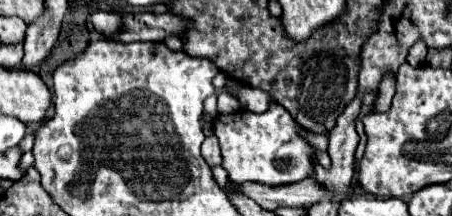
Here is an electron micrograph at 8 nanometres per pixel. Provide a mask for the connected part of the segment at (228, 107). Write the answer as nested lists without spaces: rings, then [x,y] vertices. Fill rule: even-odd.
[[[219,93],[219,105],[217,105],[219,113],[235,113],[237,109],[239,109],[239,101],[235,97],[231,97],[229,93]]]

